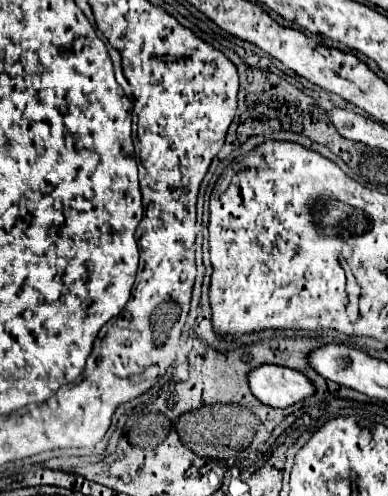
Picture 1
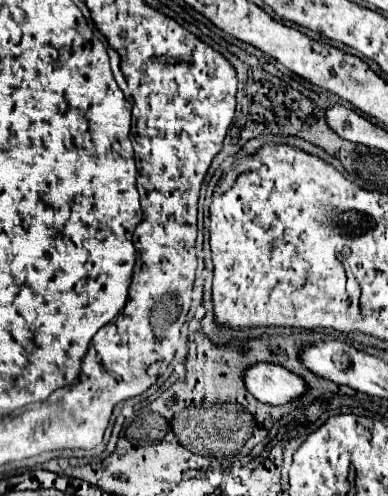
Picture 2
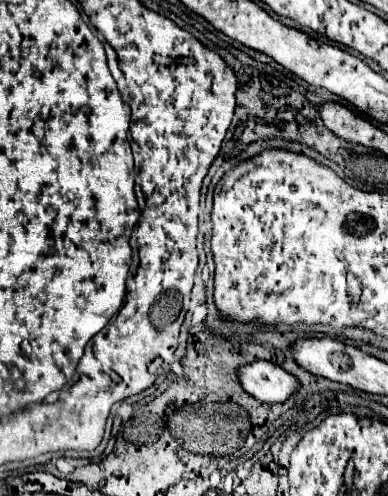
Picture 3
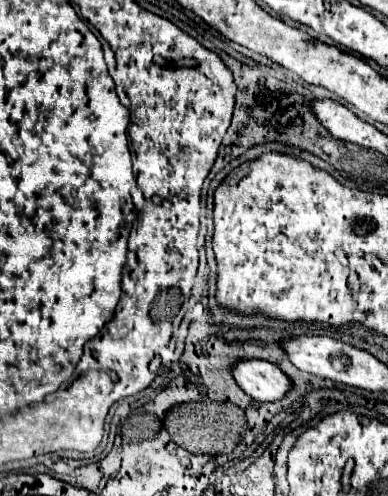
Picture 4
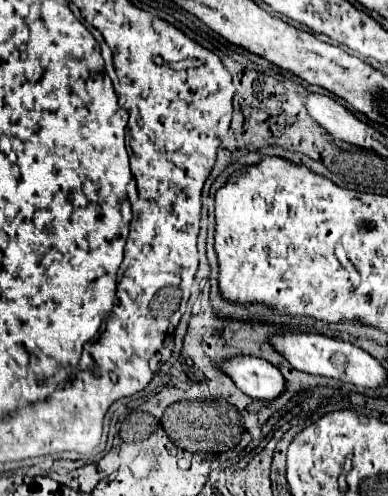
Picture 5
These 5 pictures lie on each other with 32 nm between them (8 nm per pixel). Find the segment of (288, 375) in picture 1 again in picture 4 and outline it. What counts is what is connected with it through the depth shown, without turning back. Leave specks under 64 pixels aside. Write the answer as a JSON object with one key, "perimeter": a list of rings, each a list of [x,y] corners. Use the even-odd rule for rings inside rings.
{"perimeter":[[[242,360],[232,370],[238,386],[258,402],[278,402],[292,390],[292,380],[266,360]]]}

